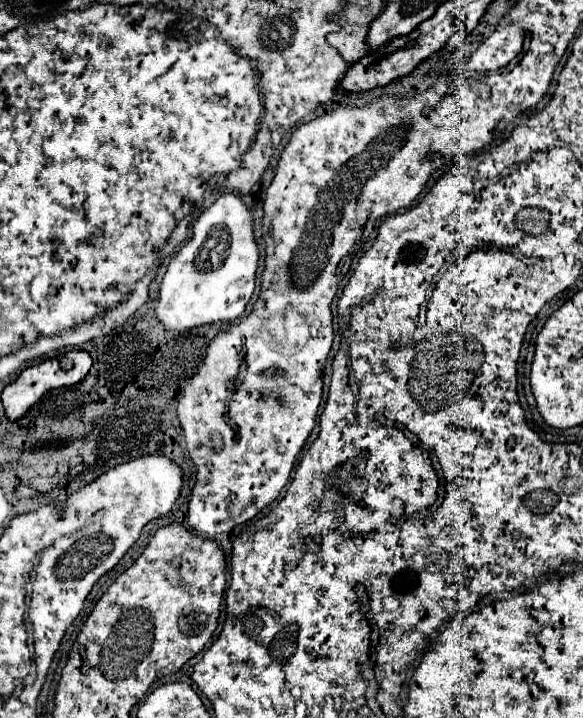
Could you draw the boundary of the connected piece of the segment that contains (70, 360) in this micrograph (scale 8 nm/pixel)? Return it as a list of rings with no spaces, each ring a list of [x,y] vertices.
[[[73,350],[73,352],[67,352],[67,354],[61,354],[53,360],[47,360],[47,362],[41,362],[41,364],[35,364],[35,366],[29,366],[25,368],[15,382],[7,384],[1,392],[1,400],[3,400],[3,408],[5,408],[5,414],[11,422],[17,422],[19,418],[23,418],[23,414],[35,404],[39,402],[51,388],[55,386],[67,386],[67,384],[77,384],[81,382],[87,372],[91,368],[91,356],[83,350]]]

